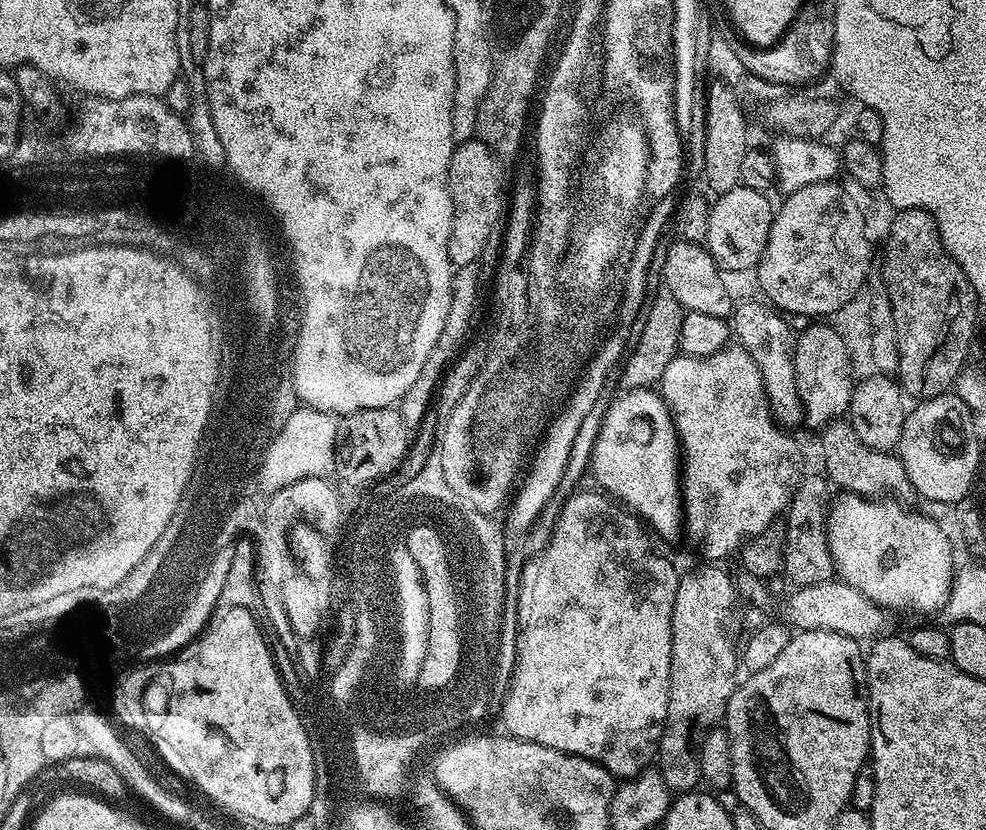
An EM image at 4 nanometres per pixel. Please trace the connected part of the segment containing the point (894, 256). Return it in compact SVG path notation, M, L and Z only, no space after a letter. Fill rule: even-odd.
M902 208L895 215L884 244L882 283L890 309L890 324L896 327L896 352L900 355L898 383L911 397L920 392L920 376L924 376L924 364L928 364L928 356L936 348L940 320L944 320L944 308L948 308L948 296L952 296L952 284L956 284L960 265L944 249L938 222L926 210Z

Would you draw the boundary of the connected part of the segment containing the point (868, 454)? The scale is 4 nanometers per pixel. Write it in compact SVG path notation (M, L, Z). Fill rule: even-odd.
M847 419L831 420L819 436L820 452L824 455L822 472L835 487L837 484L844 492L869 498L884 498L889 494L904 498L904 495L912 492L912 483L908 480L899 455L879 452L866 446Z

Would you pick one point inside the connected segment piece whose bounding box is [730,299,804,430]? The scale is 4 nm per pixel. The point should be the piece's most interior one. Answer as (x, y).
(764, 334)

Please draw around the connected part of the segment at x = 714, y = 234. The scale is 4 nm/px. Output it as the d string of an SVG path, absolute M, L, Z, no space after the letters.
M737 186L729 192L719 193L711 201L708 213L710 226L706 247L714 258L717 268L728 272L751 273L760 263L768 235L772 229L774 204L768 201L765 193Z

